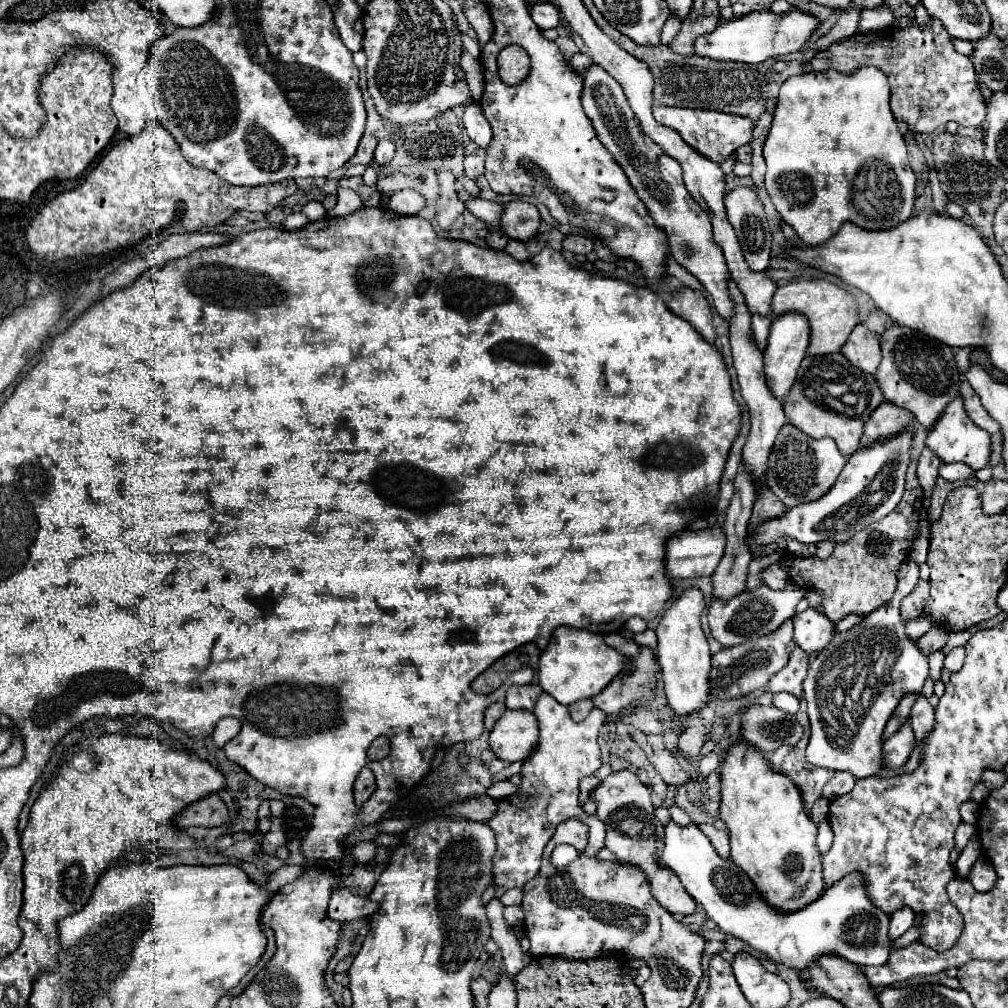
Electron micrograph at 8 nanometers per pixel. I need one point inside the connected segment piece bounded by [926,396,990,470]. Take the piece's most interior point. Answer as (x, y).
(954, 437)

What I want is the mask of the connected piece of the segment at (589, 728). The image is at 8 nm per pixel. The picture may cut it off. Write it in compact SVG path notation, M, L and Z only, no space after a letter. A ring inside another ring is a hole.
M542 692L534 714L540 726L540 740L536 750L526 758L522 766L522 784L518 792L500 802L498 814L488 820L496 832L498 860L494 860L494 882L504 888L520 888L534 874L538 874L540 858L546 842L554 834L556 826L566 818L584 814L578 806L578 782L584 776L594 774L602 760L597 738L607 715L598 708L589 715L589 724L576 724L568 714L568 706L552 700L550 694Z

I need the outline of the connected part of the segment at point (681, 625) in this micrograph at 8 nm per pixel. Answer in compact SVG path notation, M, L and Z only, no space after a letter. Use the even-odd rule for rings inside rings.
M688 588L672 602L672 606L664 612L656 636L656 658L662 668L662 680L664 680L664 692L668 698L668 704L676 714L690 714L700 710L708 700L708 672L710 672L710 648L706 642L706 636L702 632L700 616L706 608L704 594L700 588Z

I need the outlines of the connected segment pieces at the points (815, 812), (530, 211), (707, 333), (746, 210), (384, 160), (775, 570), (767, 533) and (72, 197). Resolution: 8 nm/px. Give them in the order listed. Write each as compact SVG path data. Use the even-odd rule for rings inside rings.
M818 798L818 800L814 802L814 808L810 810L810 818L812 818L816 824L824 822L826 816L828 816L828 806L830 806L830 802L828 802L826 798Z
M508 202L502 212L502 232L514 240L530 240L536 236L540 224L540 214L534 204L528 202Z
M686 288L682 294L674 296L668 302L668 308L676 316L690 322L706 342L712 342L712 344L716 342L716 332L712 326L712 310L708 306L708 300L700 292Z
M734 188L728 192L726 212L736 230L748 266L754 272L764 272L770 264L772 234L768 230L764 206L756 188Z
M382 140L378 146L376 146L376 152L374 152L374 162L378 166L388 166L392 162L392 156L394 156L394 142L392 140Z
M778 564L768 566L766 572L762 574L762 580L764 580L764 584L766 584L768 588L772 588L772 590L782 590L782 588L786 588L786 584L788 584L788 576L786 576L786 572L782 572L782 568L780 568Z
M902 432L894 440L874 444L874 448L864 448L848 458L844 470L840 472L836 484L816 502L790 508L786 516L770 520L758 528L758 540L780 540L782 536L794 538L804 544L818 544L822 540L846 542L854 532L860 532L868 524L890 514L904 492L904 474L910 462L910 440L912 432Z
M148 120L140 134L130 136L130 138L122 140L118 146L114 146L78 188L56 196L44 208L40 208L40 212L36 214L36 218L32 220L32 224L26 230L26 240L30 244L30 248L40 258L46 258L46 260L62 260L62 258L72 258L72 256L86 258L90 254L102 254L102 252L110 252L110 250L131 247L134 242L141 241L144 236L166 228L166 224L174 222L176 218L182 220L182 226L188 232L194 232L194 230L202 230L206 226L218 226L218 224L226 222L238 210L268 214L270 210L280 206L280 202L286 196L294 194L296 190L298 190L298 186L294 184L294 180L282 180L282 182L250 188L250 186L234 186L222 178L218 178L210 170L198 170L182 158L178 144L162 128L162 124ZM166 212L178 212L178 214L168 218Z

